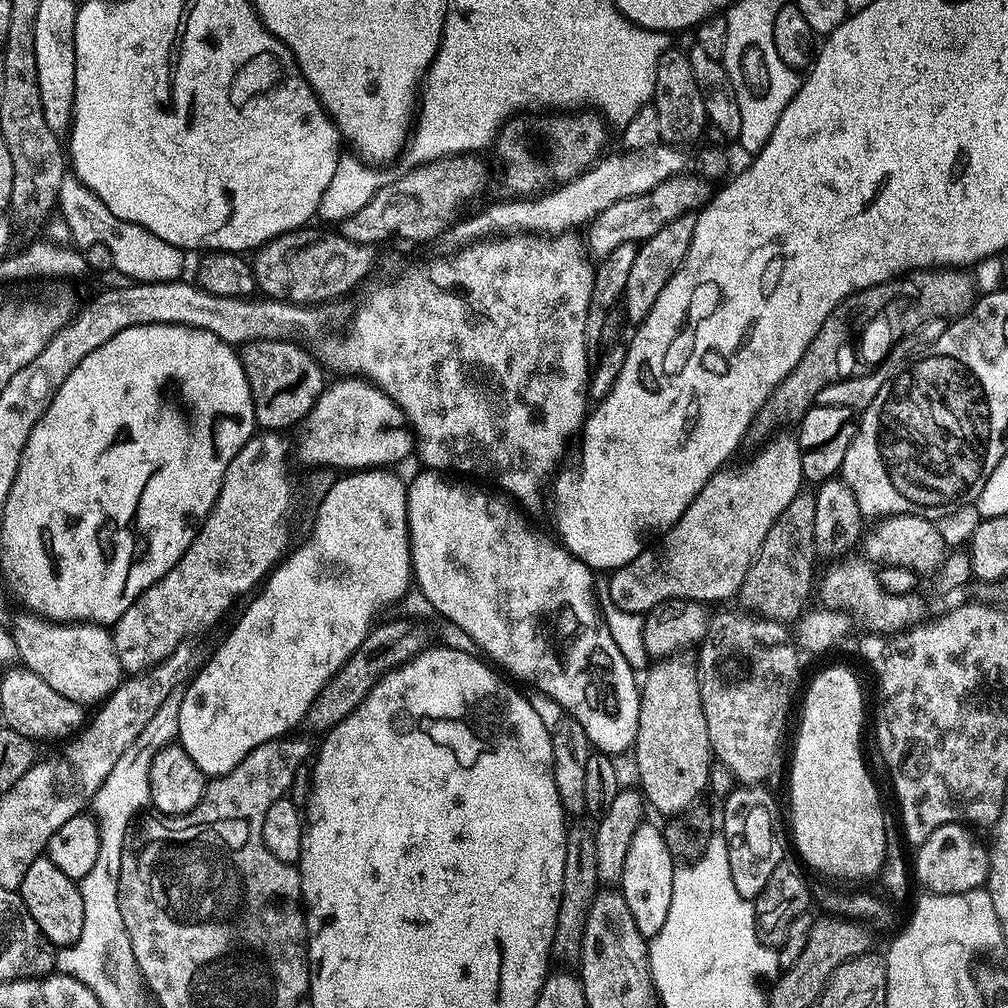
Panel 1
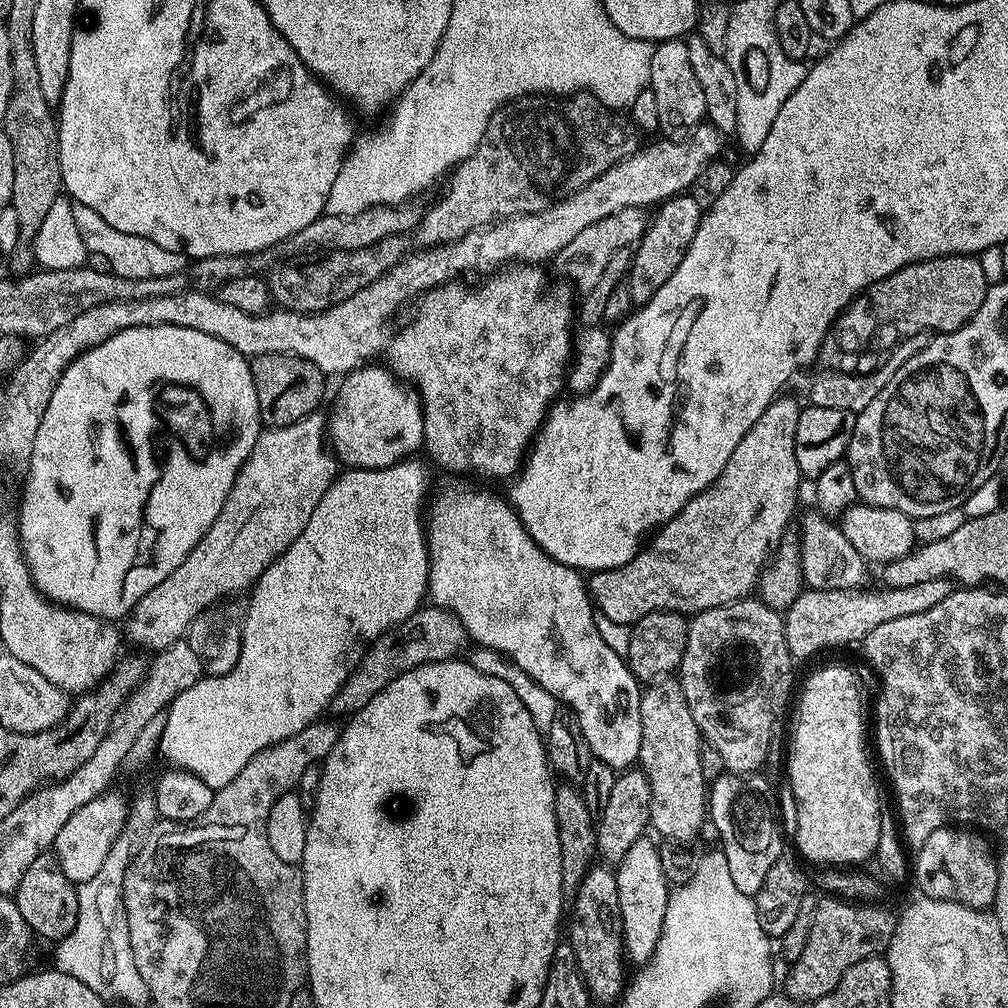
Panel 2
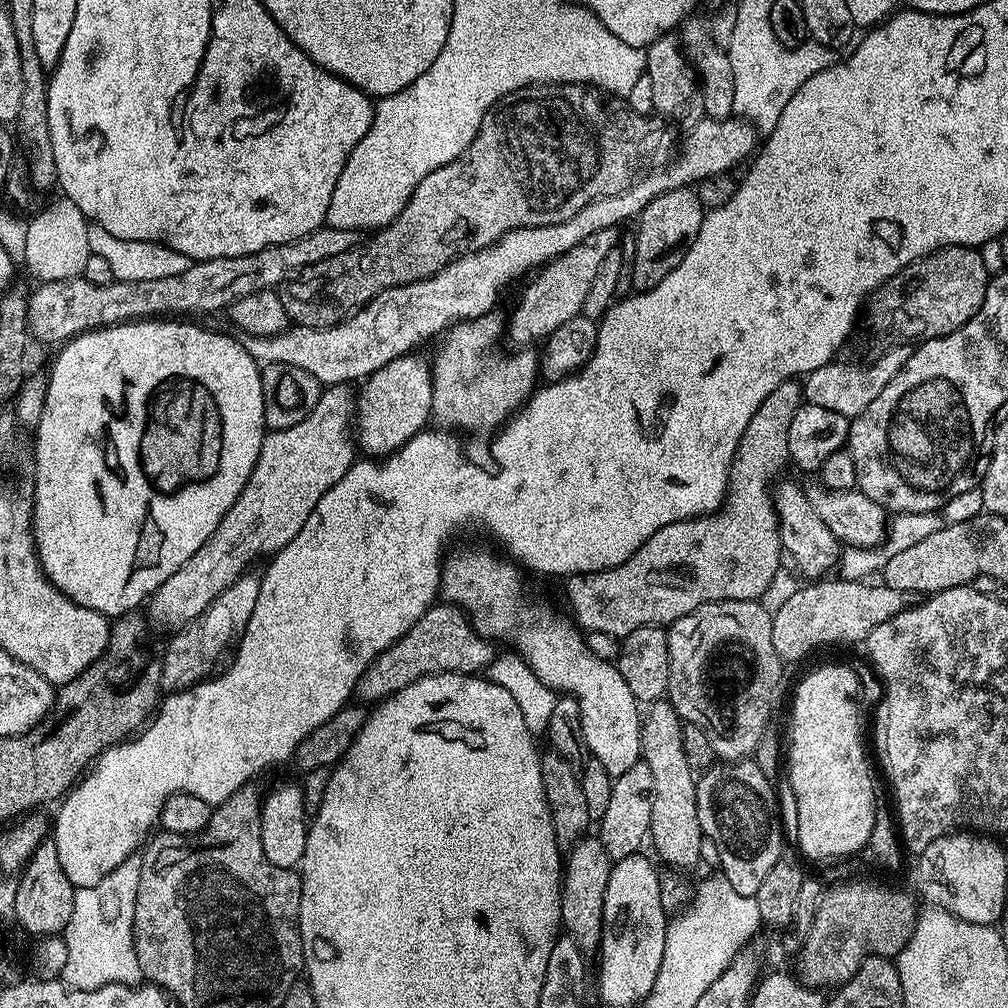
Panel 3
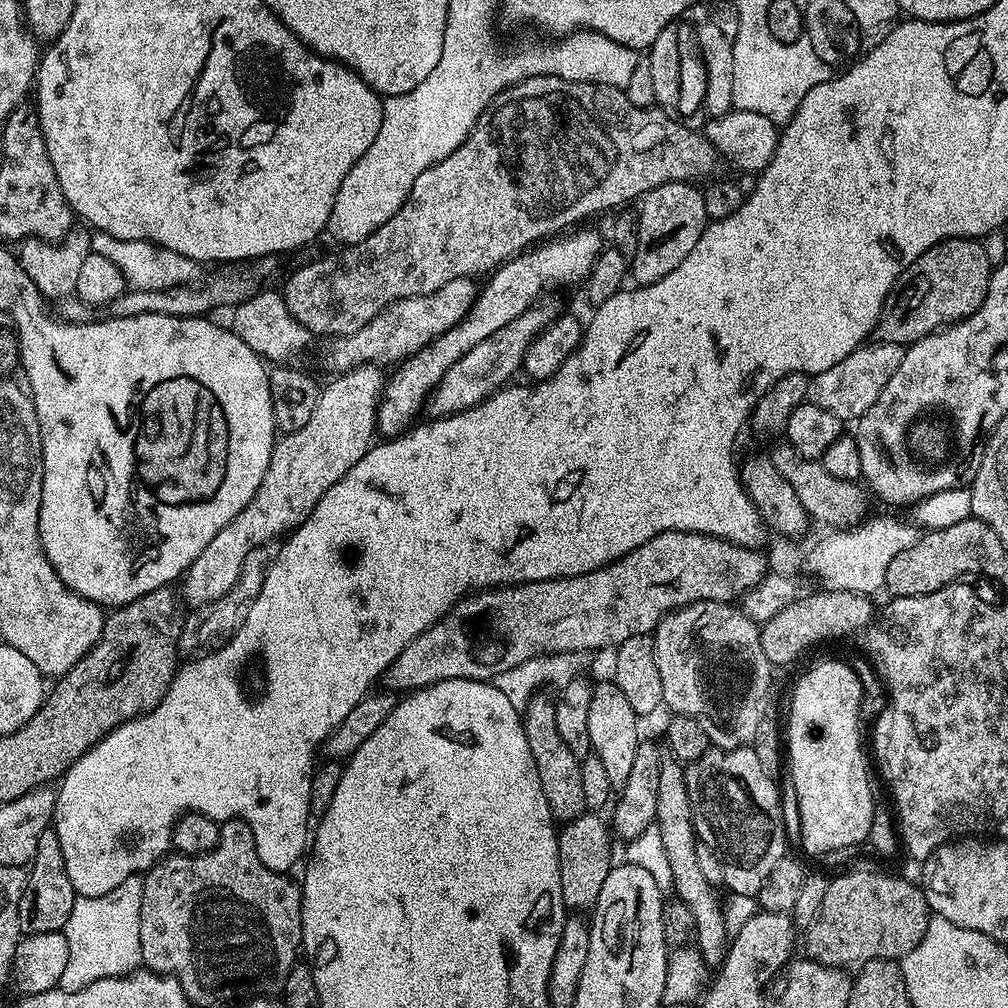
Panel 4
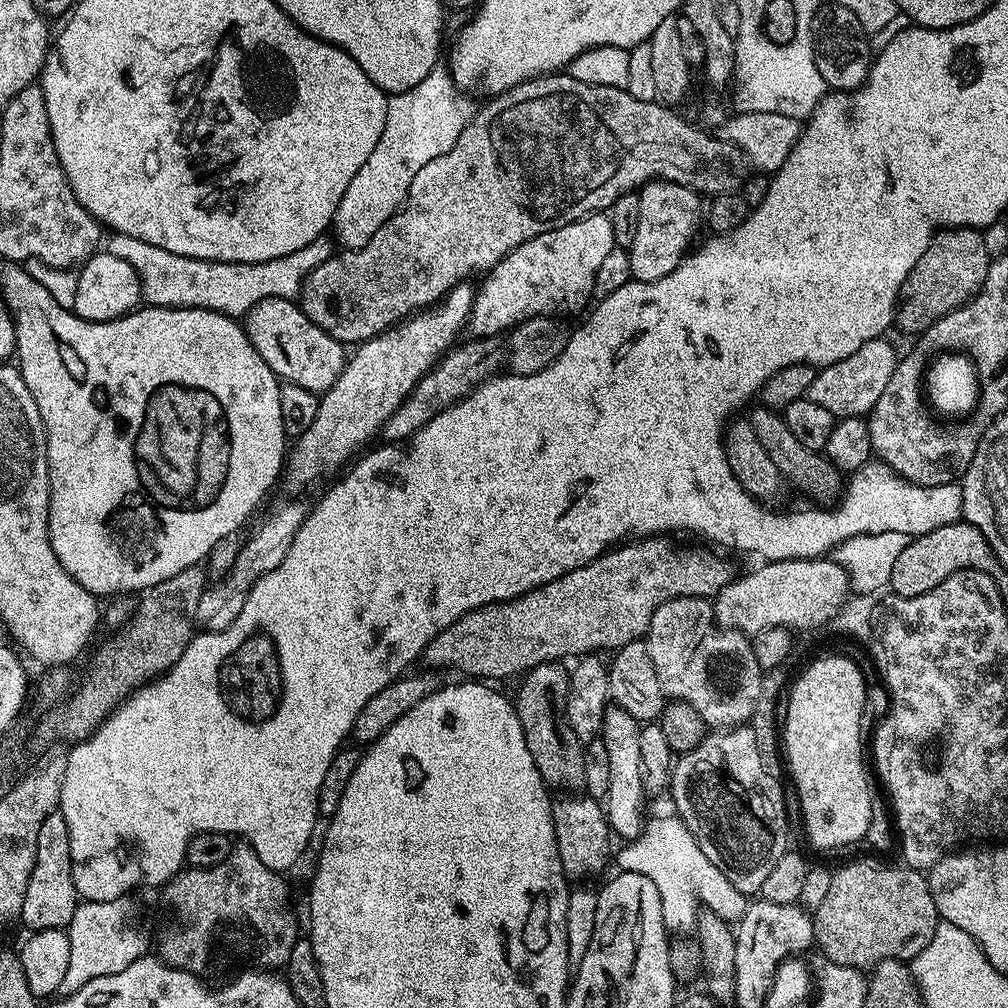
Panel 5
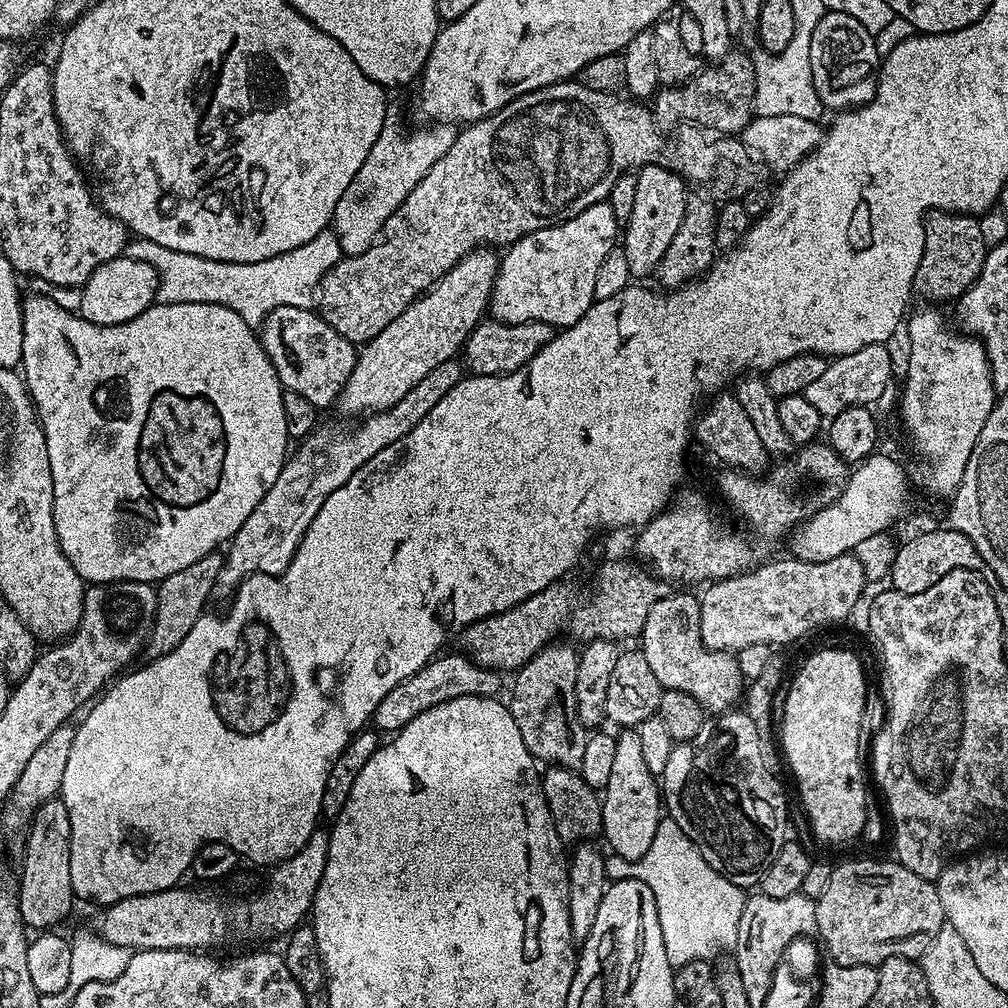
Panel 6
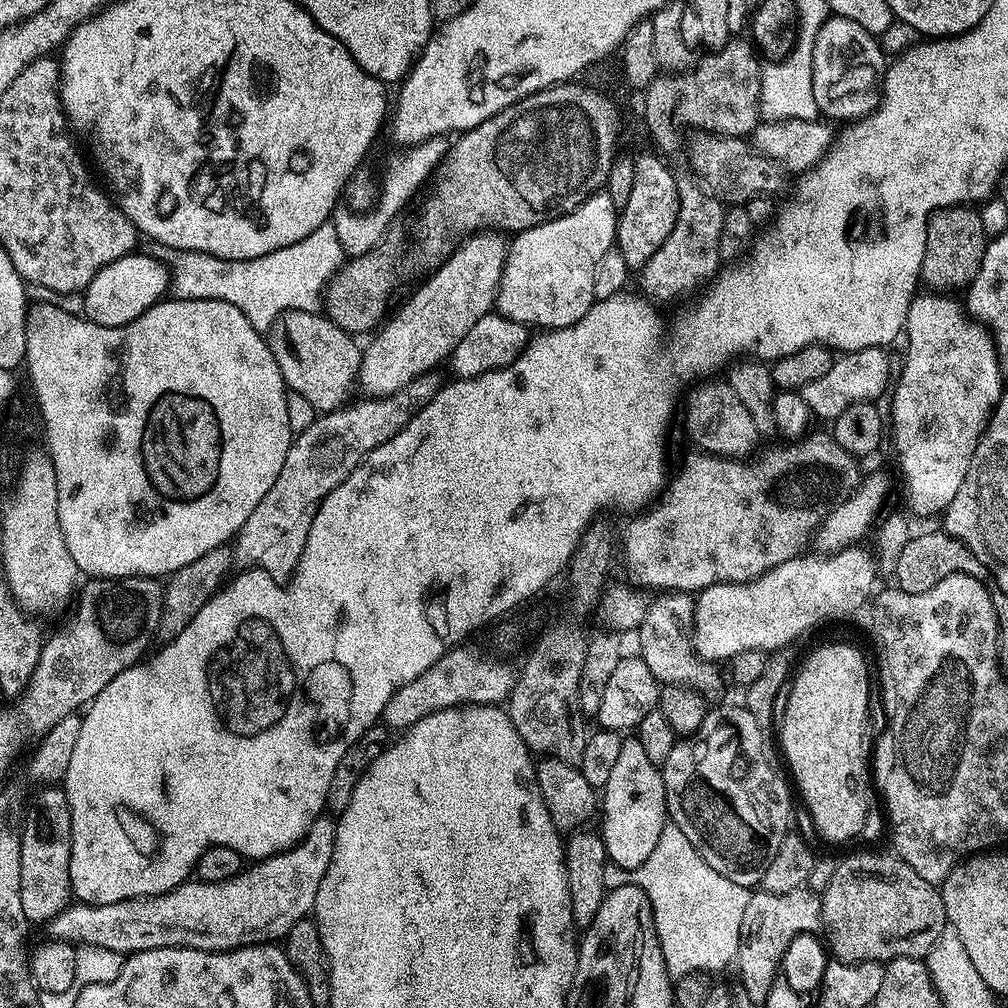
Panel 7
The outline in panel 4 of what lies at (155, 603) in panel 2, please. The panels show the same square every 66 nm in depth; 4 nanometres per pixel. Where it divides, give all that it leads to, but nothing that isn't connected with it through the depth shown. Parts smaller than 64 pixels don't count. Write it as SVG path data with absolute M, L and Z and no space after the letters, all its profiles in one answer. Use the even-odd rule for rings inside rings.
M362 364L349 372L333 375L333 380L320 388L320 397L316 399L314 414L310 414L310 422L306 422L302 430L285 432L277 439L270 454L270 466L266 466L266 478L262 478L262 486L258 486L254 498L250 498L248 505L227 526L218 530L218 534L214 534L210 546L206 546L202 554L198 554L196 561L184 573L182 600L185 605L209 604L227 594L238 578L243 559L250 554L252 548L267 545L267 540L272 540L275 536L283 537L291 533L308 517L310 510L318 506L322 494L326 494L326 490L330 490L330 486L334 486L334 482L338 482L338 478L342 478L346 470L350 470L350 466L358 462L358 458L367 454L378 432L376 410L380 406L380 398L386 383L385 373L382 374L379 370L381 371L376 364Z

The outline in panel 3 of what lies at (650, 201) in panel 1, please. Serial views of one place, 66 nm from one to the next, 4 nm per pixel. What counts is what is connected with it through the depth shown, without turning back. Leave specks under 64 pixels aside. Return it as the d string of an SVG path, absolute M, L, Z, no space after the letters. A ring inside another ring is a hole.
M616 228L598 230L596 234L590 234L583 244L574 246L539 269L527 281L529 284L525 286L512 318L506 322L506 340L508 336L509 342L516 344L512 346L524 350L532 346L535 340L543 341L551 332L558 330L562 322L570 322L570 318L581 315L586 294L590 294L590 286L594 286L594 278L598 278L602 262L613 255L620 238L621 233Z

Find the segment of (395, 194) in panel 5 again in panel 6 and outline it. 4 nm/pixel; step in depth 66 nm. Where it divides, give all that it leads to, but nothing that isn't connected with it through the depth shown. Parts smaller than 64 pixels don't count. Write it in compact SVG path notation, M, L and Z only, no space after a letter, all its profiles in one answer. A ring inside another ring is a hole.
M389 114L384 120L382 134L378 134L378 142L370 146L370 154L366 154L366 162L362 162L362 170L350 182L348 192L342 194L338 206L332 215L331 231L336 233L341 253L345 256L362 254L379 236L386 218L406 202L406 194L426 178L430 166L450 150L456 141L457 129L447 122L436 122L425 132L416 132L409 138L399 128L400 120L396 114Z

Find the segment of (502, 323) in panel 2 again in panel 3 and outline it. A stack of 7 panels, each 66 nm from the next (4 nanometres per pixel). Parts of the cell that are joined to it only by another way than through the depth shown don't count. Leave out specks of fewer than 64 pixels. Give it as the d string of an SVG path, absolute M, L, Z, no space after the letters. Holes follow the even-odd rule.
M496 314L459 321L443 333L440 349L430 360L432 420L440 423L437 425L441 429L491 433L517 412L537 387L540 370L537 353L516 350L513 356L495 356L492 347L499 336L501 339L502 320Z

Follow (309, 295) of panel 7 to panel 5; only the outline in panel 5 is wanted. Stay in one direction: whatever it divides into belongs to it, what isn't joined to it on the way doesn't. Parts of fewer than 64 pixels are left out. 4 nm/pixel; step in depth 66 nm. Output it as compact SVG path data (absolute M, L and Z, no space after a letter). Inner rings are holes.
M112 232L109 237L106 251L134 268L140 279L143 299L149 305L157 308L208 308L233 318L247 317L250 309L266 298L291 300L299 297L304 279L334 254L333 241L327 235L314 238L310 246L302 246L302 250L294 250L294 254L257 264L223 264L221 260L199 260L170 254L170 250L162 250L162 246L150 246L150 242L142 242L142 238L130 238L130 234L121 232Z

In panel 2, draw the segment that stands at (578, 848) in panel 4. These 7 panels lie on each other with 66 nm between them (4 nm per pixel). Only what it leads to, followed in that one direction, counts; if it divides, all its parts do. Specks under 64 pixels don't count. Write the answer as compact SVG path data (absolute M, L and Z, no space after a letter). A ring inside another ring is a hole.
M593 866L586 873L570 904L572 925L567 925L566 936L578 958L580 975L588 986L591 999L608 1004L619 1001L626 988L624 964L626 953L620 930L620 907L618 906L618 882L615 871L608 866Z

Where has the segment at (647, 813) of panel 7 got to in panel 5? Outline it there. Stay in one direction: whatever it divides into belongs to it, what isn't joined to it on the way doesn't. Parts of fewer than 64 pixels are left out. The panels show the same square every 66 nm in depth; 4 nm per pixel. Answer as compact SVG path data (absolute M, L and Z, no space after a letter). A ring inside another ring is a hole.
M612 706L604 713L602 739L606 746L606 758L610 758L610 790L606 797L608 825L624 842L640 835L646 823L646 816L643 816L646 793L642 786L642 761L638 751L641 727L641 721L635 720L621 708Z

